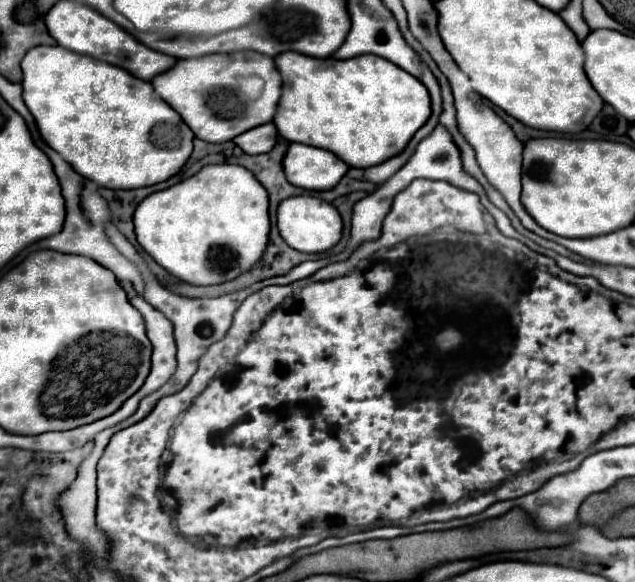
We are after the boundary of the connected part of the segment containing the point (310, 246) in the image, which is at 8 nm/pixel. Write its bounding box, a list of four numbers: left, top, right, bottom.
[278,195,342,253]

